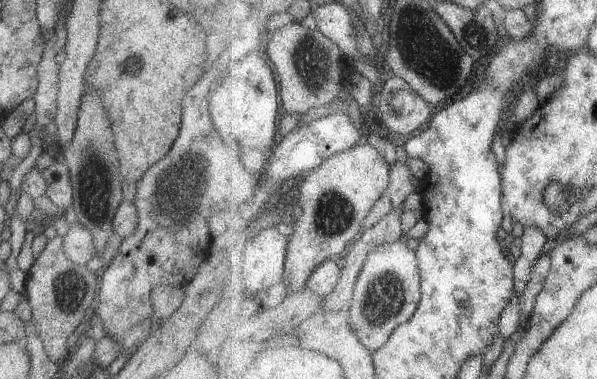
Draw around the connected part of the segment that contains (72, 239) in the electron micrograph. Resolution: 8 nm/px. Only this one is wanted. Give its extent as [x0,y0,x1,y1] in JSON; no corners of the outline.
[61,224,96,265]

